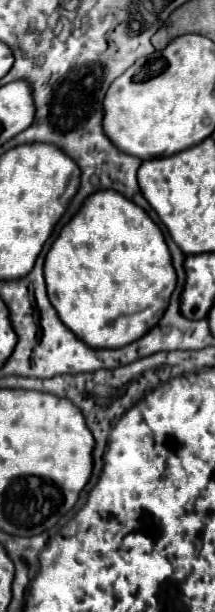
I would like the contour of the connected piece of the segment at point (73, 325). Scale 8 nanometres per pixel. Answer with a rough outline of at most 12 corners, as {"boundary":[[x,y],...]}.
{"boundary":[[93,194],[45,258],[61,322],[123,348],[177,274],[143,208]]}

